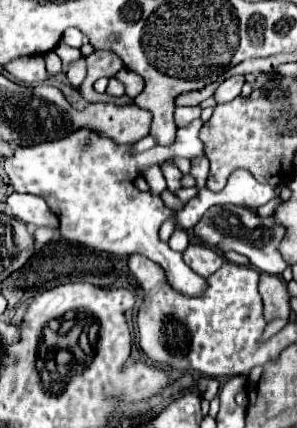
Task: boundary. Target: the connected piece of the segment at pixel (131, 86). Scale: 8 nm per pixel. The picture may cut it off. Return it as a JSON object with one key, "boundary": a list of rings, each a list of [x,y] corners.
{"boundary":[[[123,67],[121,71],[117,71],[115,79],[125,85],[125,93],[127,95],[139,95],[143,91],[143,77],[137,75],[135,71],[129,71],[129,69]]]}

